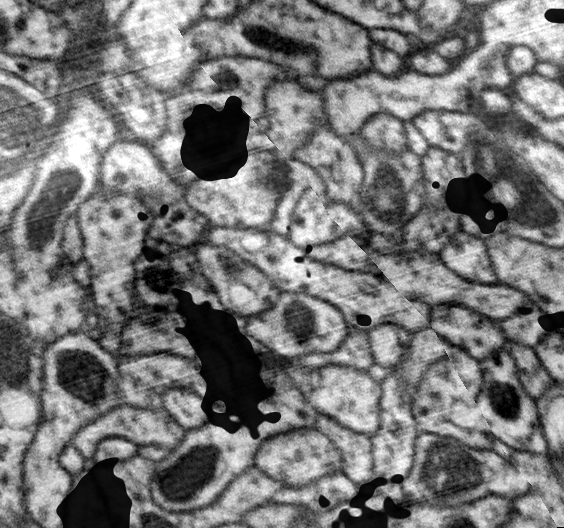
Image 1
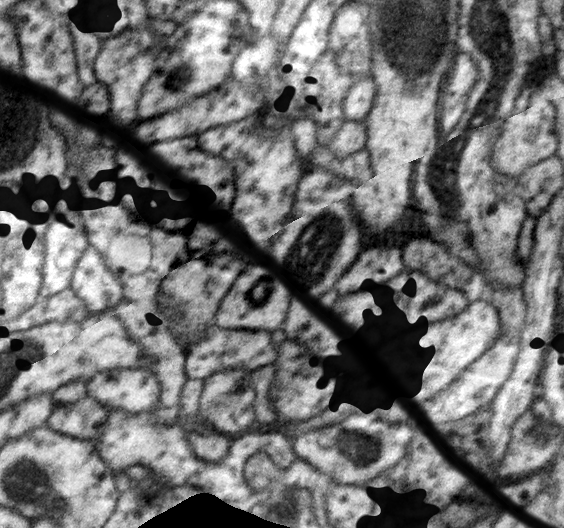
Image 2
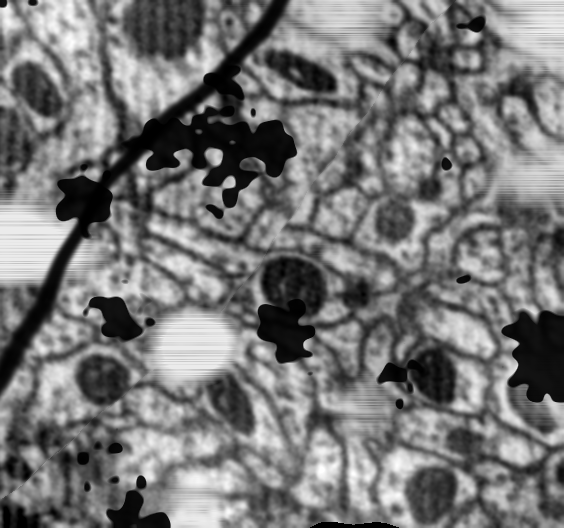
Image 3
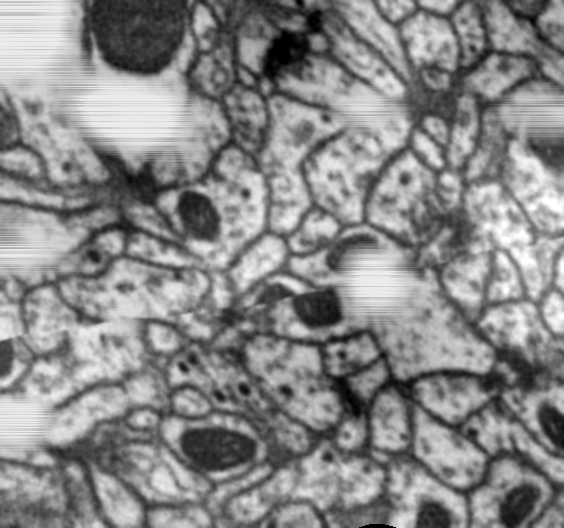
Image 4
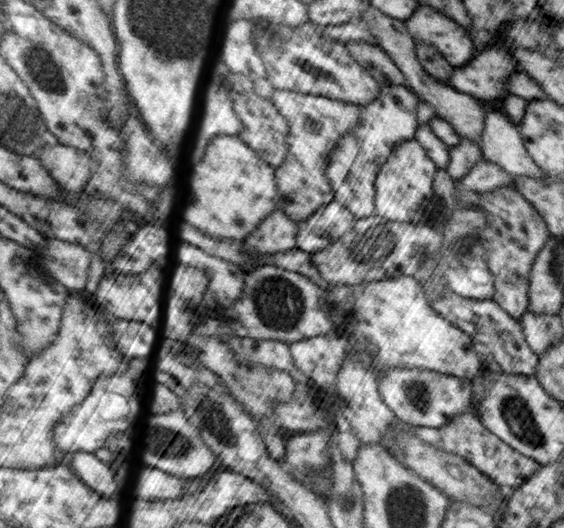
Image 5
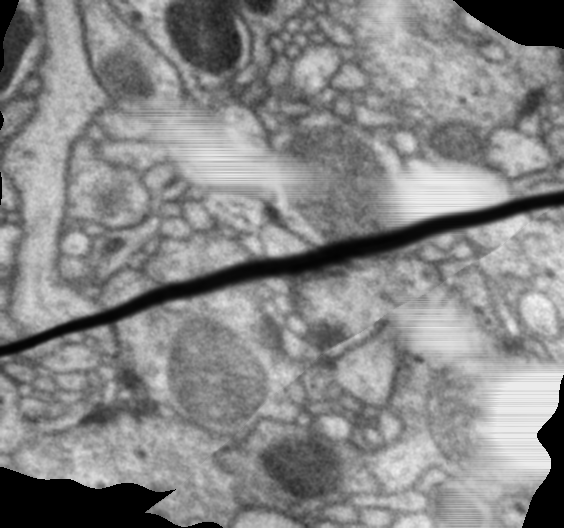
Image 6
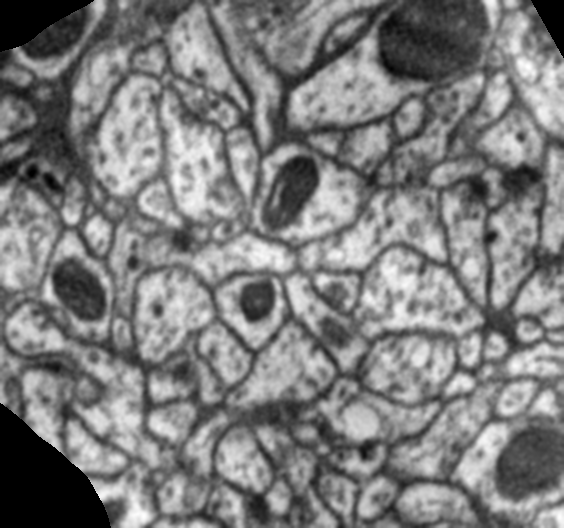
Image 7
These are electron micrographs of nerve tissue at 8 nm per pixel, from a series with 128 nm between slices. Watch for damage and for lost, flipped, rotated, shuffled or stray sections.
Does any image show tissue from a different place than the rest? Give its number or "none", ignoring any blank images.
6

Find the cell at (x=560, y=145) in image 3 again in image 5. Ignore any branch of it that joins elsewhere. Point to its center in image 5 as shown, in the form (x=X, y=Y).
(x=502, y=143)

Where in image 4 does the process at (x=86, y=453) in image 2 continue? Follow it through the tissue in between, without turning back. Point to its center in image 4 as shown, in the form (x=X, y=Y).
(x=501, y=510)

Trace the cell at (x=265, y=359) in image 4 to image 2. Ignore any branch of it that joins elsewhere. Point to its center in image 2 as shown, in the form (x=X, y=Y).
(x=300, y=391)

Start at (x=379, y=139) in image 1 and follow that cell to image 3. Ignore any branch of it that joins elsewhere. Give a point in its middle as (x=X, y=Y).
(x=413, y=156)

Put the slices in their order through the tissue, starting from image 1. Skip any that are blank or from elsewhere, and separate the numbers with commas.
1, 3, 5, 4, 7, 2

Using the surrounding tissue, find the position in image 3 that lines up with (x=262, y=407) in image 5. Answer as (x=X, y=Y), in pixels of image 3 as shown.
(x=281, y=391)

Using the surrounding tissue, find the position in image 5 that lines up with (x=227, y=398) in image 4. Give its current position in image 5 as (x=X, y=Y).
(x=189, y=397)

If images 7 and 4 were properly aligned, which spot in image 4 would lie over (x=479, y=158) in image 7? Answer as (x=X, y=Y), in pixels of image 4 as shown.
(x=267, y=43)

